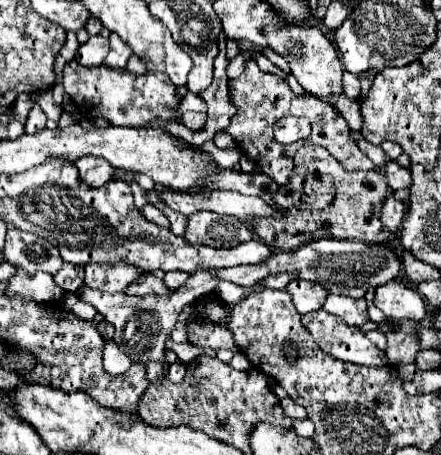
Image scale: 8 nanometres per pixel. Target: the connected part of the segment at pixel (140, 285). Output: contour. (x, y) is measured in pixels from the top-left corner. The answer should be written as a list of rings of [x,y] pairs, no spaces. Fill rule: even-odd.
[[[146,274],[138,280],[134,280],[128,288],[126,294],[134,294],[134,296],[170,296],[174,290],[170,290],[160,278]]]

